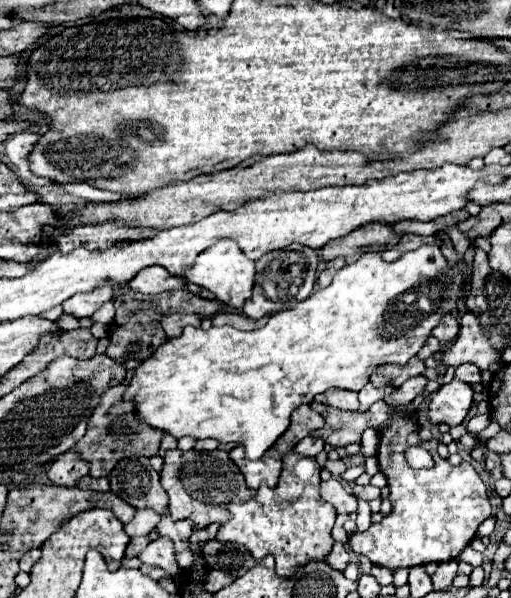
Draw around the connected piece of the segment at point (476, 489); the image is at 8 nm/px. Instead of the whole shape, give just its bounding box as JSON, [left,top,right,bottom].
[311,400,491,572]

